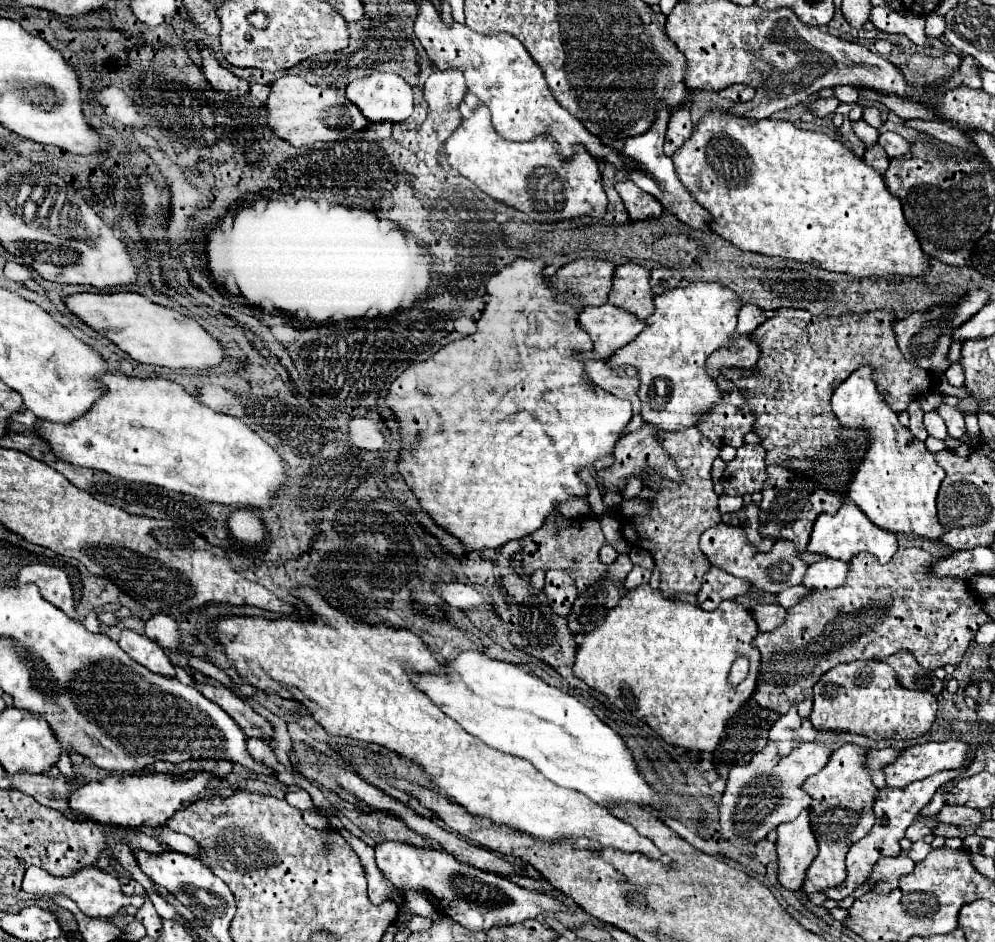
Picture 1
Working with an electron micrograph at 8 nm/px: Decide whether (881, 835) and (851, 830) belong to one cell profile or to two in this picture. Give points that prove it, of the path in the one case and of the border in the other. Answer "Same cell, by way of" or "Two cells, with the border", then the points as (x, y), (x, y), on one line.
Two cells, with the border (846, 857), (849, 849), (857, 841), (863, 840), (863, 837), (866, 837), (875, 826), (876, 817), (875, 813), (873, 813), (873, 806)

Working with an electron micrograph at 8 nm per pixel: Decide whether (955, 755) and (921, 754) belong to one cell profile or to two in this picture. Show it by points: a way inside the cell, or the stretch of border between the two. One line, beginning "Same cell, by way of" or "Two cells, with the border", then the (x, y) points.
Same cell, by way of (953, 757)

